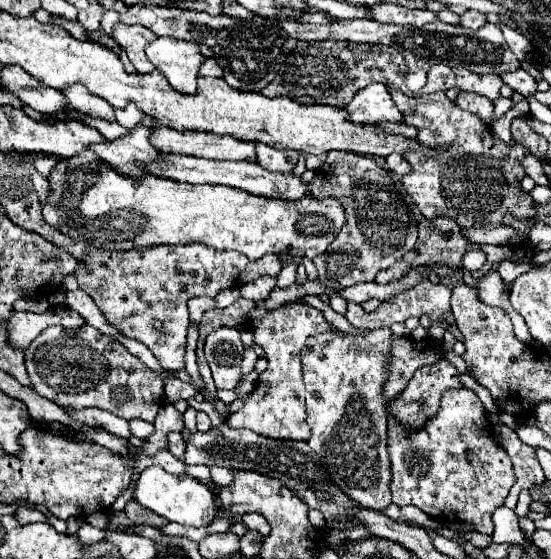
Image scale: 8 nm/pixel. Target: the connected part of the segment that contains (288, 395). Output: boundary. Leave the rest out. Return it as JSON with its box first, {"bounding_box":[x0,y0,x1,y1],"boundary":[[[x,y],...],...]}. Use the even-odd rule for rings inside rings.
{"bounding_box":[226,304,336,440],"boundary":[[[288,304],[276,310],[270,310],[264,320],[256,326],[254,342],[260,344],[268,358],[268,368],[260,374],[256,388],[248,394],[244,406],[226,418],[230,428],[248,428],[262,436],[276,440],[308,440],[310,428],[306,422],[306,404],[304,404],[304,382],[302,382],[302,364],[300,350],[310,334],[316,332],[336,332],[318,312],[308,304]]]}

